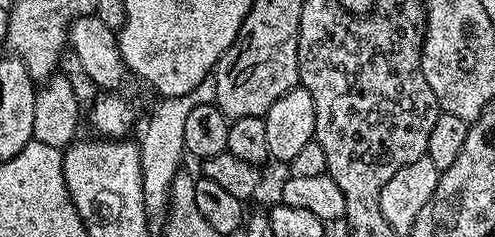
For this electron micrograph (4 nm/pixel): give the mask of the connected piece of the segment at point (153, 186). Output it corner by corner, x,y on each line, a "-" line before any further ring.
210,75
203,79
203,83
199,83
199,87
195,87
187,95
164,98
160,102
162,105
154,111
153,118
150,119
149,126
145,129
145,141
140,142
145,208
149,210
150,214
157,215
158,213
158,215
161,215
166,212
171,183
182,168
181,160
186,160
183,123
187,123
187,115
191,115
191,107
211,105
216,100
215,76

